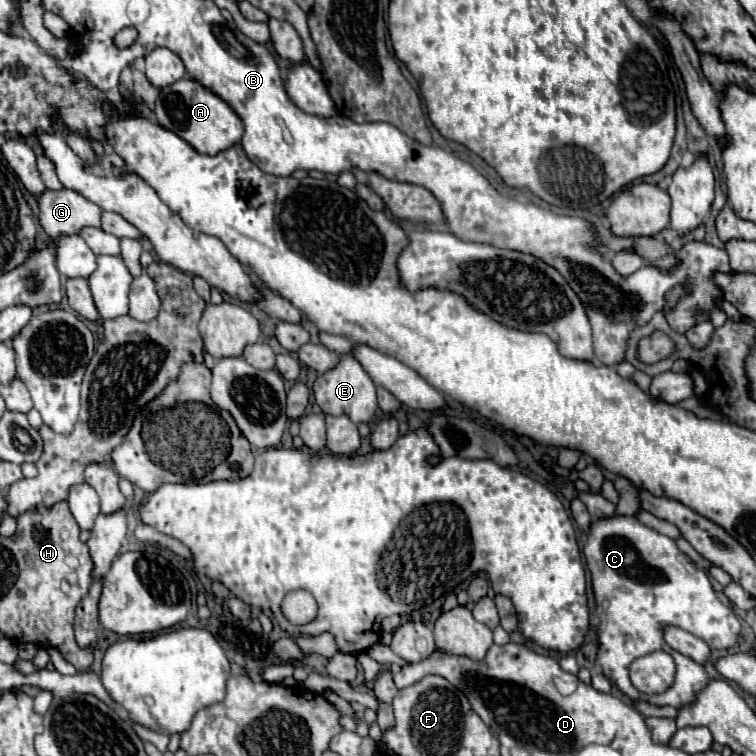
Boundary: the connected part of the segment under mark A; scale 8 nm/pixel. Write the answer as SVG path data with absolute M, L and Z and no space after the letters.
M184 76L172 86L166 86L162 94L176 94L176 96L162 96L156 100L156 108L154 108L156 122L162 128L176 132L182 140L188 140L188 144L192 144L196 152L216 156L216 152L222 152L224 148L232 148L234 144L240 142L244 134L242 120L224 100L220 100L214 92L206 90L202 84Z

